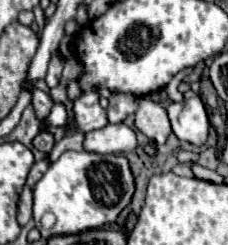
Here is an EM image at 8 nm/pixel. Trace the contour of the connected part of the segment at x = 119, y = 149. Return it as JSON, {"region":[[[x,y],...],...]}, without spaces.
{"region":[[[124,123],[108,125],[98,131],[90,131],[84,137],[84,149],[92,153],[122,153],[128,155],[138,147],[134,129]]]}

